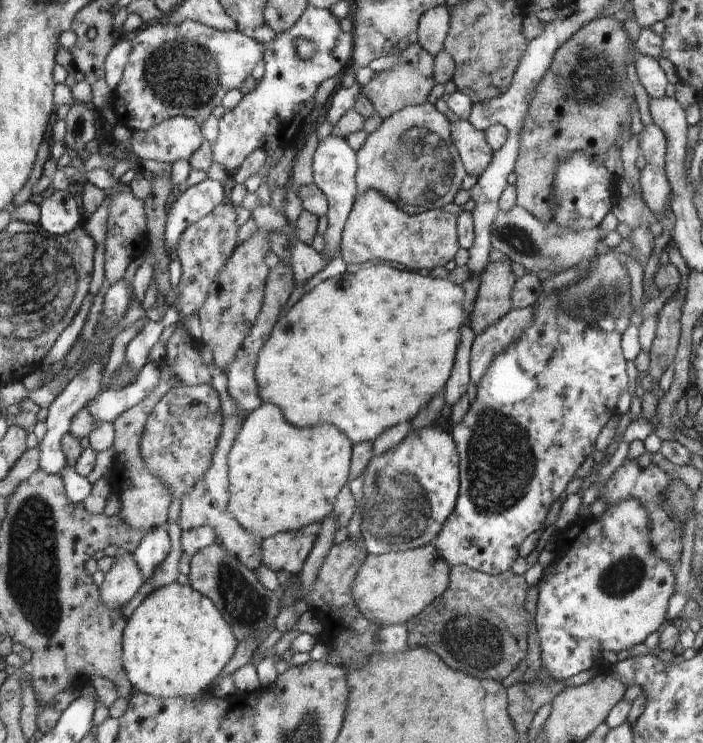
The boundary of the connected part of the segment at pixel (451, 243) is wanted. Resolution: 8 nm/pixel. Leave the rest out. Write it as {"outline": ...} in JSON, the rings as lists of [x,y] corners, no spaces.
{"outline":[[[365,190],[355,197],[346,219],[339,244],[340,254],[347,264],[360,264],[368,260],[390,260],[404,264],[410,271],[444,266],[458,252],[456,218],[463,212],[460,205],[448,203],[439,209],[408,214],[386,198],[380,191]]]}

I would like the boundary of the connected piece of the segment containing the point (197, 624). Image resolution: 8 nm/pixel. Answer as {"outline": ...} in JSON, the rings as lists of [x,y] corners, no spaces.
{"outline":[[[174,581],[152,591],[129,616],[122,662],[134,692],[156,698],[196,697],[228,664],[238,643],[208,597]]]}

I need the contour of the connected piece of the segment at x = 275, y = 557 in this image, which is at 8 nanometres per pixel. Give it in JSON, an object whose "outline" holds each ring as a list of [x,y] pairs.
{"outline":[[[311,522],[303,526],[300,530],[278,533],[265,538],[262,541],[262,566],[270,567],[275,573],[280,570],[286,570],[290,575],[294,574],[296,576],[298,572],[301,572],[302,565],[308,560],[310,548],[312,548],[312,544],[314,544],[314,538],[316,538],[316,534],[322,530],[321,524],[322,522]]]}

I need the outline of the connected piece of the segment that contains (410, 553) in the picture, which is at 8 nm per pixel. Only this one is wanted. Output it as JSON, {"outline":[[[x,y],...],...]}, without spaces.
{"outline":[[[432,543],[417,549],[368,554],[353,582],[351,594],[358,610],[378,626],[404,623],[416,617],[434,598],[445,592],[451,568]]]}

